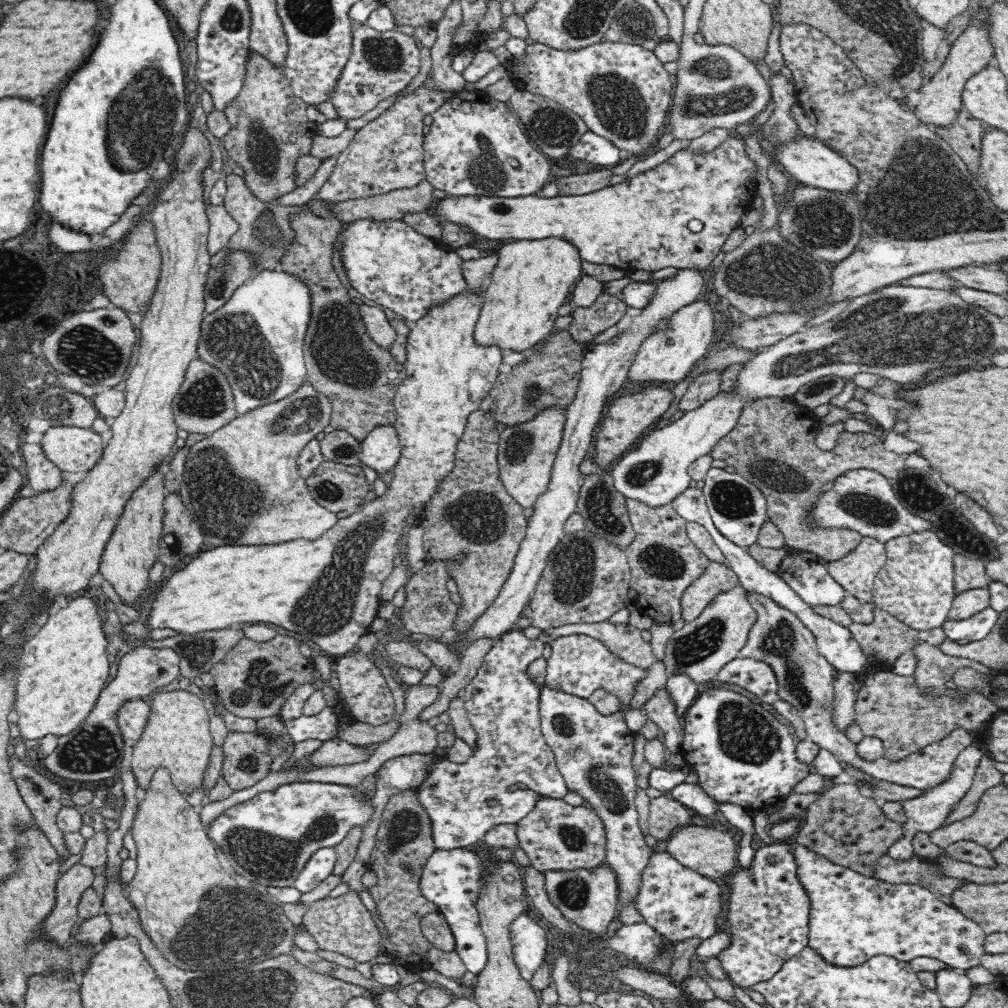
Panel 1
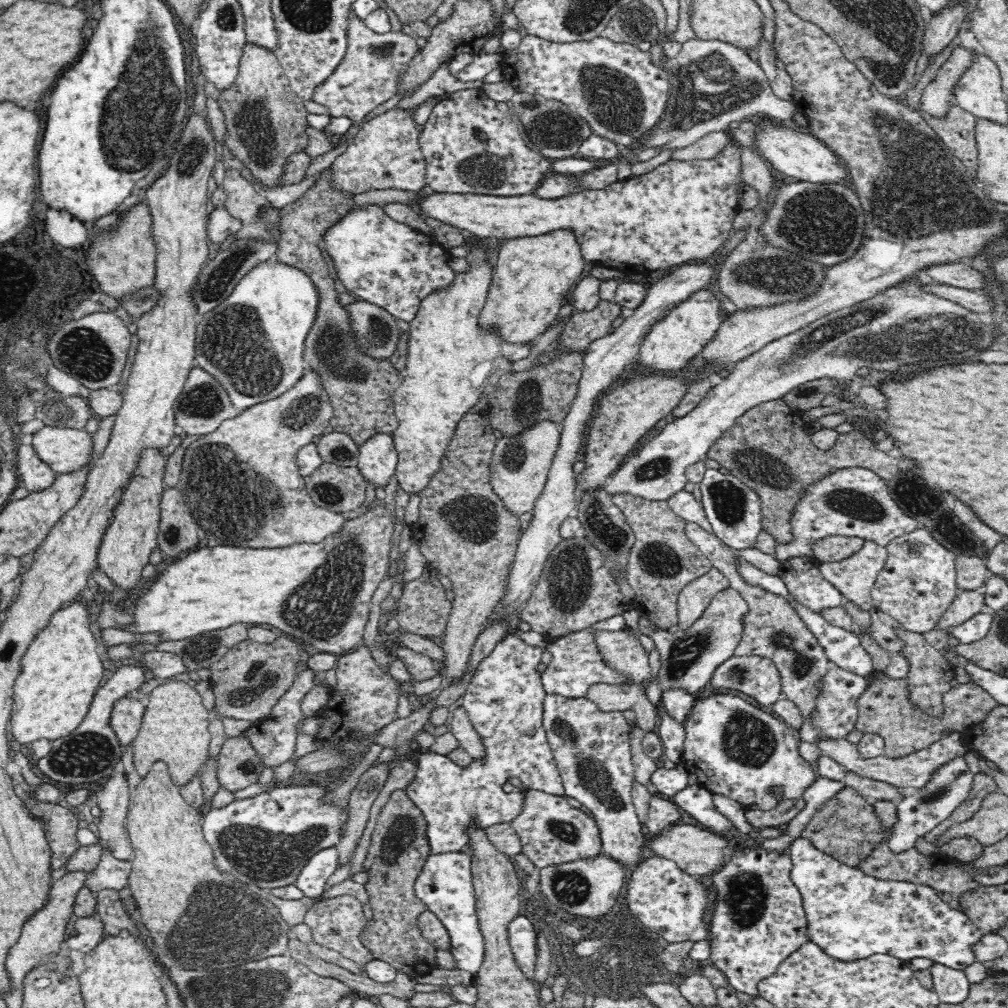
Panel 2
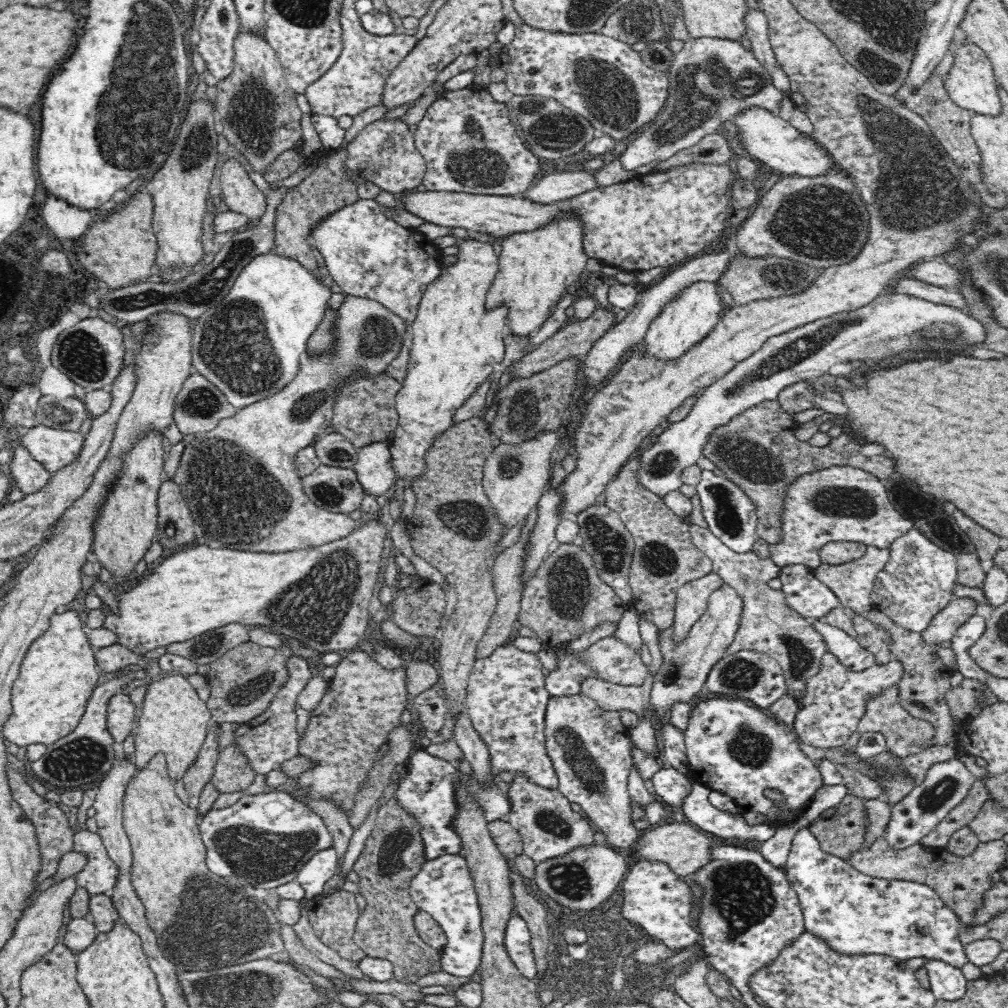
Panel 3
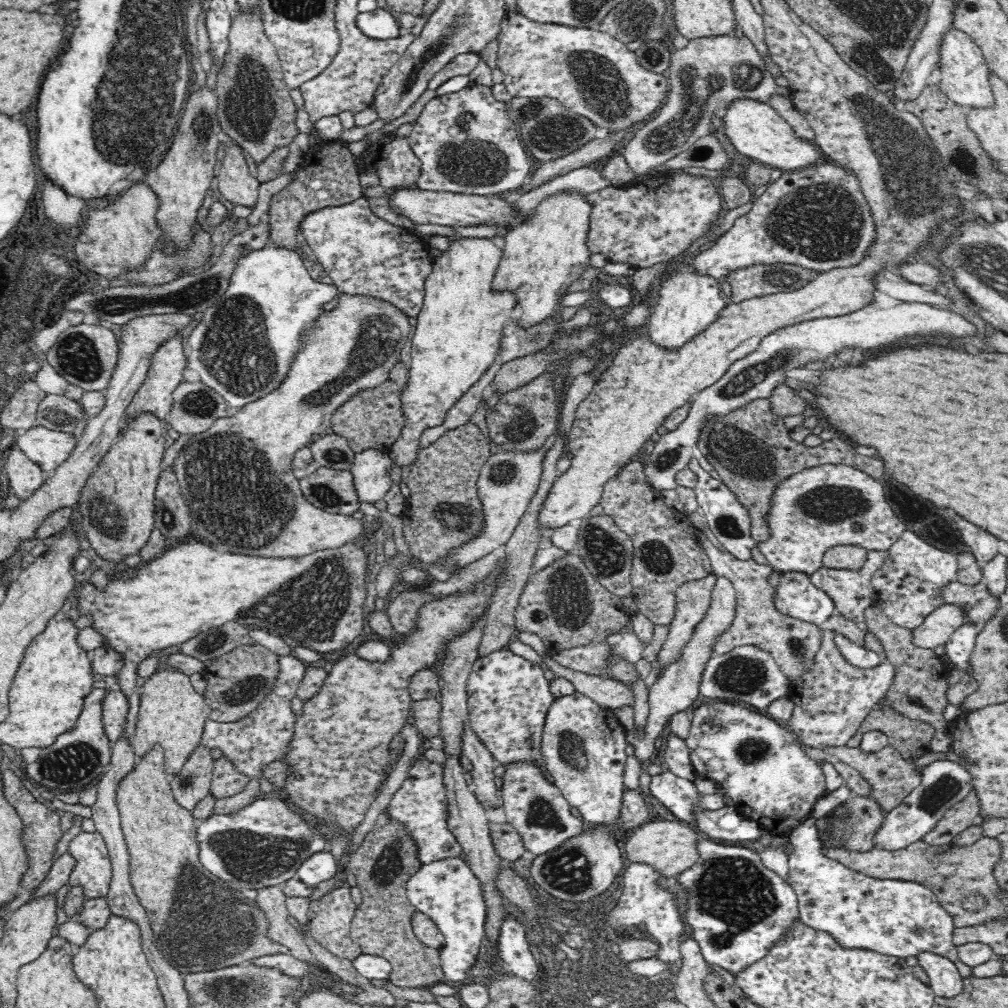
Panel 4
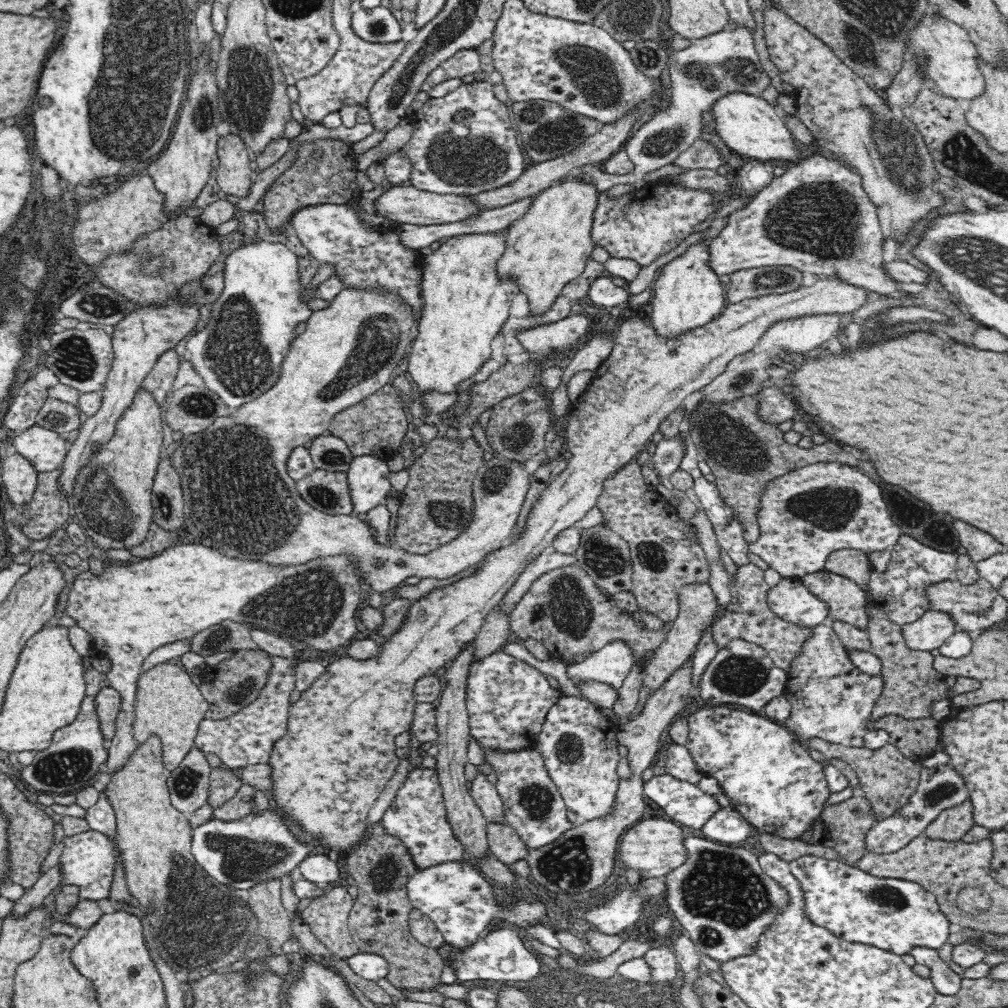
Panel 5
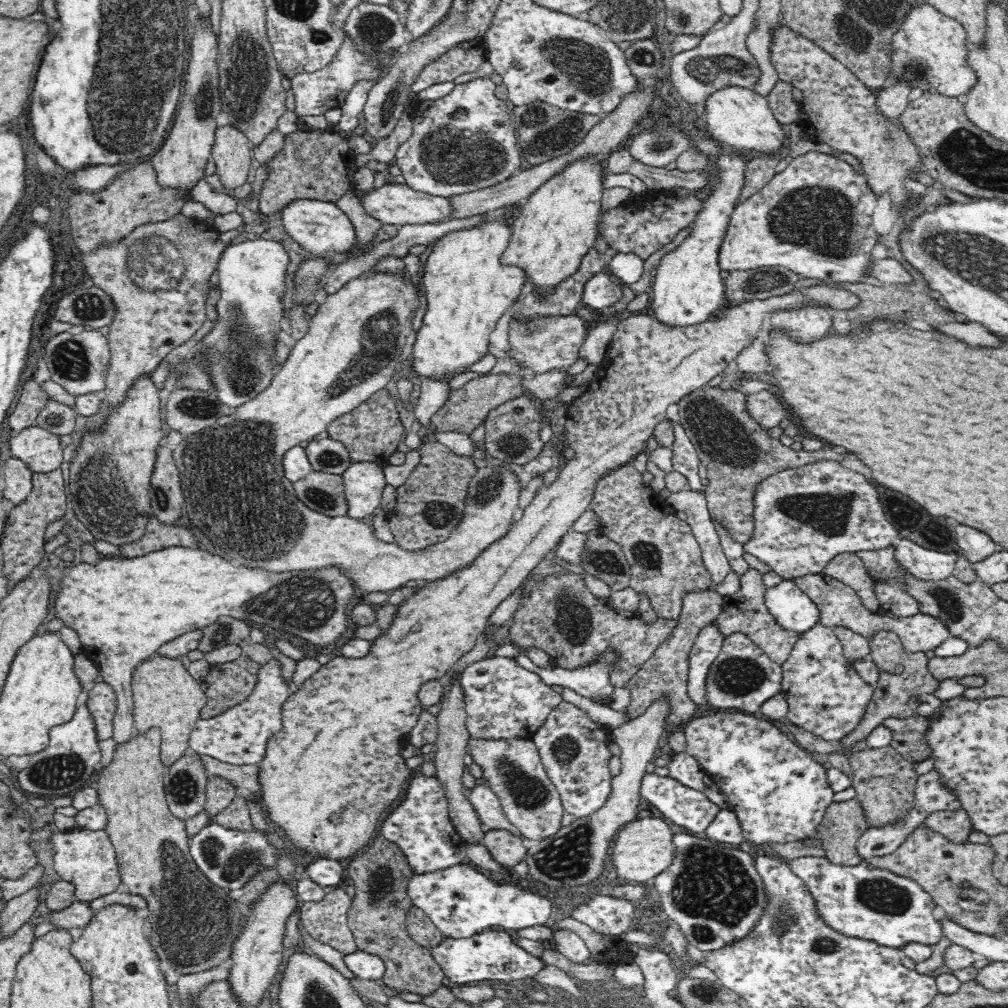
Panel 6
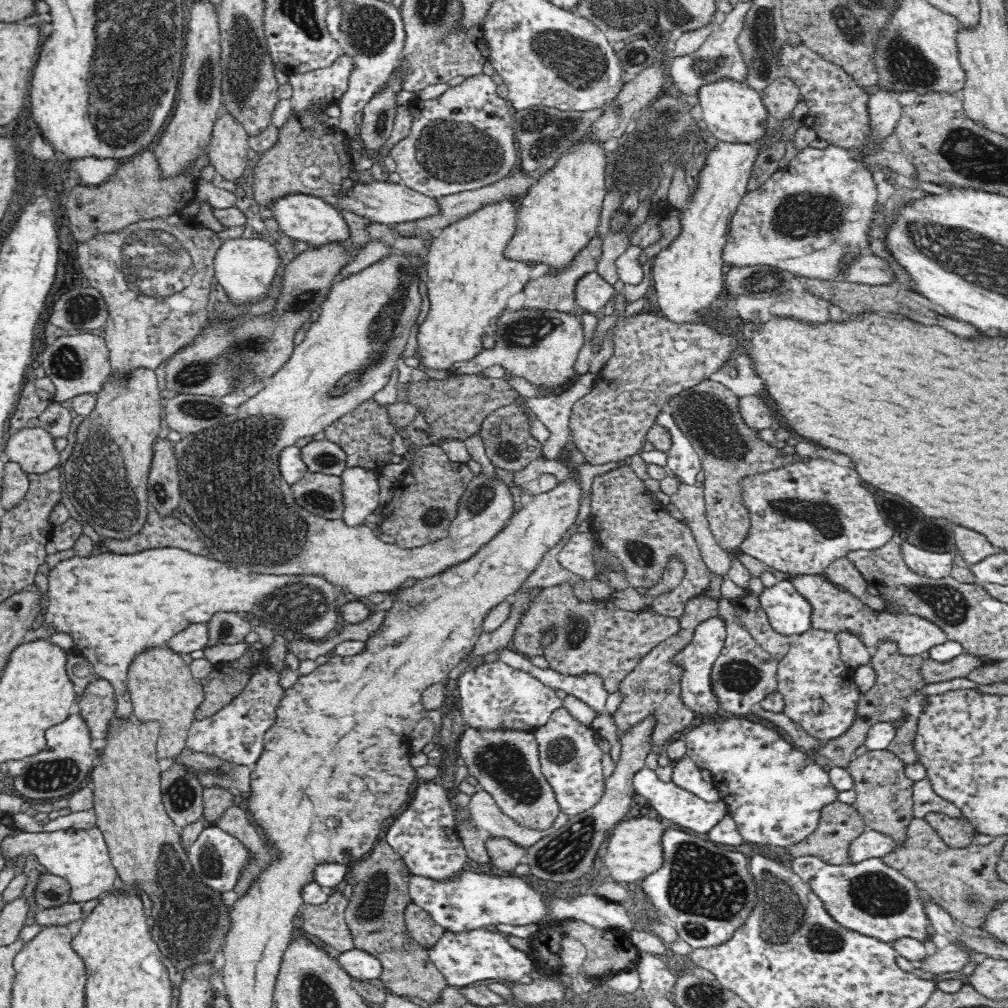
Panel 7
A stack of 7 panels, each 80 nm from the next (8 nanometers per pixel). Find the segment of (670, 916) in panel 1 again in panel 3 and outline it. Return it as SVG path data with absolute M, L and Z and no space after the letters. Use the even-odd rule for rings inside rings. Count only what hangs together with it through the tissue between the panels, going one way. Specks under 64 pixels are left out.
M639 860L627 869L619 892L622 906L620 913L634 925L641 925L650 936L660 940L672 956L692 942L700 941L700 933L692 922L694 894L690 886L666 865L658 861Z

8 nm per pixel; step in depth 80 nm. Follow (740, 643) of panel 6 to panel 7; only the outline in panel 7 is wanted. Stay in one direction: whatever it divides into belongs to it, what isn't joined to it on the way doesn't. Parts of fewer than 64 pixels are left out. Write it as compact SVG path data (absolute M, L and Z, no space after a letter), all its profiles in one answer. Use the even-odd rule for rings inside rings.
M721 598L718 604L718 616L727 626L724 647L711 674L712 690L715 692L721 711L732 716L745 716L755 710L762 698L774 692L776 686L777 665L779 664L769 653L762 649L750 631L739 623L732 601Z

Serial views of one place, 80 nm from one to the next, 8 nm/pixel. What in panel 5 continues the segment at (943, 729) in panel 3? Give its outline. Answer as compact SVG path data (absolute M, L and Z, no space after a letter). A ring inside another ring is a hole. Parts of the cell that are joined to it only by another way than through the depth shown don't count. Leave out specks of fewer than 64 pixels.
M870 606L867 607L866 612L869 616L867 633L871 642L870 652L880 660L882 677L882 692L876 698L876 704L867 722L877 721L888 715L910 720L930 717L930 710L927 710L929 702L936 699L944 700L947 694L945 676L932 667L935 657L929 651L908 648L900 631L900 625L892 622L879 608Z

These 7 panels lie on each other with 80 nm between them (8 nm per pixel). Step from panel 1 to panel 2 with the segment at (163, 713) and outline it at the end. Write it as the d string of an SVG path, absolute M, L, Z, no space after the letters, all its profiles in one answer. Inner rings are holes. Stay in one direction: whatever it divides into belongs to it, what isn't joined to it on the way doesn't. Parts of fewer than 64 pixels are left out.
M170 680L154 688L142 714L142 724L134 738L133 764L140 776L146 776L156 760L163 760L171 779L178 786L186 784L202 769L210 744L209 721L211 713L202 705L202 698L194 687L181 680Z

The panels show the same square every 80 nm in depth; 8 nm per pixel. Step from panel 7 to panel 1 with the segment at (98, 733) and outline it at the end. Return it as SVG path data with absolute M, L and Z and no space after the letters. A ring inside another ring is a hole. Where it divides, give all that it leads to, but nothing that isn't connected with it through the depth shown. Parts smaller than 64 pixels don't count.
M139 699L126 700L118 712L116 712L116 723L126 746L134 746L140 740L140 734L144 732L146 720L150 714L150 707Z

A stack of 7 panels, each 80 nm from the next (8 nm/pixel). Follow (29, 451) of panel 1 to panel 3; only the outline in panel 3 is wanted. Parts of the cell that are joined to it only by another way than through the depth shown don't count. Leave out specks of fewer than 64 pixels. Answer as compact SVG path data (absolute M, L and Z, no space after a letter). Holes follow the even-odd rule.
M15 444L12 460L8 464L13 488L18 488L24 496L38 492L48 484L53 473L28 453L22 444Z

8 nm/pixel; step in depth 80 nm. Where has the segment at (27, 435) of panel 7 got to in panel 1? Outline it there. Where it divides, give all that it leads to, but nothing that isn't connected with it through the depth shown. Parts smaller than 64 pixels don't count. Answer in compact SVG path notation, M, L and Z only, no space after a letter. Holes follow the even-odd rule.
M50 426L40 439L40 447L61 471L87 472L100 460L105 445L91 428Z

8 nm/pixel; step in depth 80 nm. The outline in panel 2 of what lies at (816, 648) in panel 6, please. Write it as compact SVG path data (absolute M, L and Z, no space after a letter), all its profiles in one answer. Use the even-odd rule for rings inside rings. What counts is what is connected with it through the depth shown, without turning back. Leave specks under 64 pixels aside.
M896 654L891 658L890 665L884 670L872 670L870 674L860 676L836 666L829 660L828 672L818 682L820 694L816 696L816 706L812 708L810 716L802 718L802 724L798 728L801 740L818 744L823 740L846 739L848 734L856 729L855 726L859 717L857 700L867 690L868 685L872 681L883 679L884 677L894 680L906 679L908 666L907 658Z

